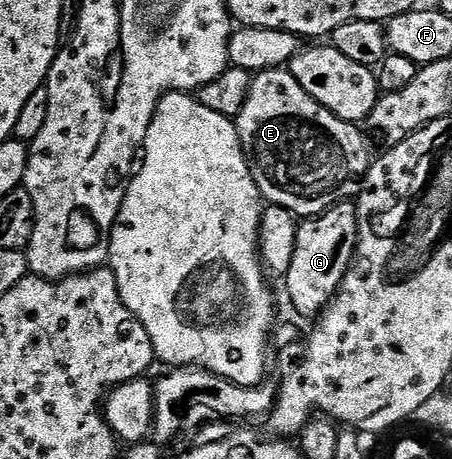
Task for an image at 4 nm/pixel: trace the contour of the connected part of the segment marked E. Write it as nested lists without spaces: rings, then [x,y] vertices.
[[[287,68],[263,70],[254,77],[247,104],[243,104],[235,121],[251,176],[266,203],[287,208],[298,219],[304,220],[330,210],[335,204],[356,199],[360,194],[361,183],[371,165],[370,143],[362,127],[323,108],[323,104],[314,100]]]

